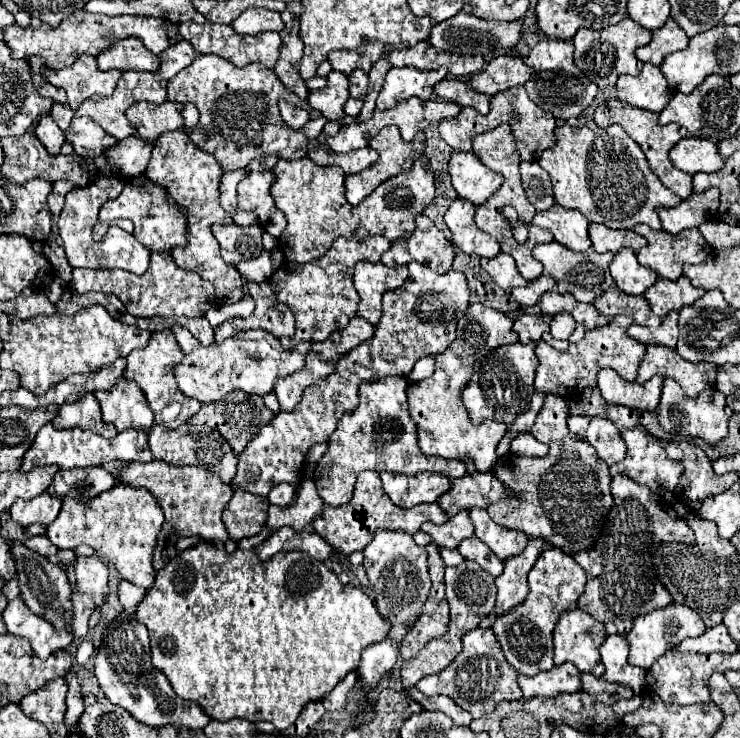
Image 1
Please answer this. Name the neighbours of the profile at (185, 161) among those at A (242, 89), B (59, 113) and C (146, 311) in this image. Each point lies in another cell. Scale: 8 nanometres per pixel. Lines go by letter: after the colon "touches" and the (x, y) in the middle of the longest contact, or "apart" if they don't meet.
A: touches (206, 151)
B: apart
C: touches (196, 273)

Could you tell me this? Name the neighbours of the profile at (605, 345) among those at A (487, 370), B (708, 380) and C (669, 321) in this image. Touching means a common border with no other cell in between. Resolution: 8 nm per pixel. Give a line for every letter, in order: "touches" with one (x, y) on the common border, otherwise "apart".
A: touches (536, 368)
B: touches (640, 362)
C: touches (633, 337)

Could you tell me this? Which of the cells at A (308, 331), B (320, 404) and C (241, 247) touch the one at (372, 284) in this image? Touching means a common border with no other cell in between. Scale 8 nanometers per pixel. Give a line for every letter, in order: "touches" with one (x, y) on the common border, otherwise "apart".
A: touches (353, 280)
B: touches (389, 291)
C: apart

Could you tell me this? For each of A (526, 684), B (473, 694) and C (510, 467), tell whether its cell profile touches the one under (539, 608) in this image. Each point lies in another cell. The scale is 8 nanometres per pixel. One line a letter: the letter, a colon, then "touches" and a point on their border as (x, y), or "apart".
A: touches (536, 674)
B: touches (502, 651)
C: touches (560, 549)

